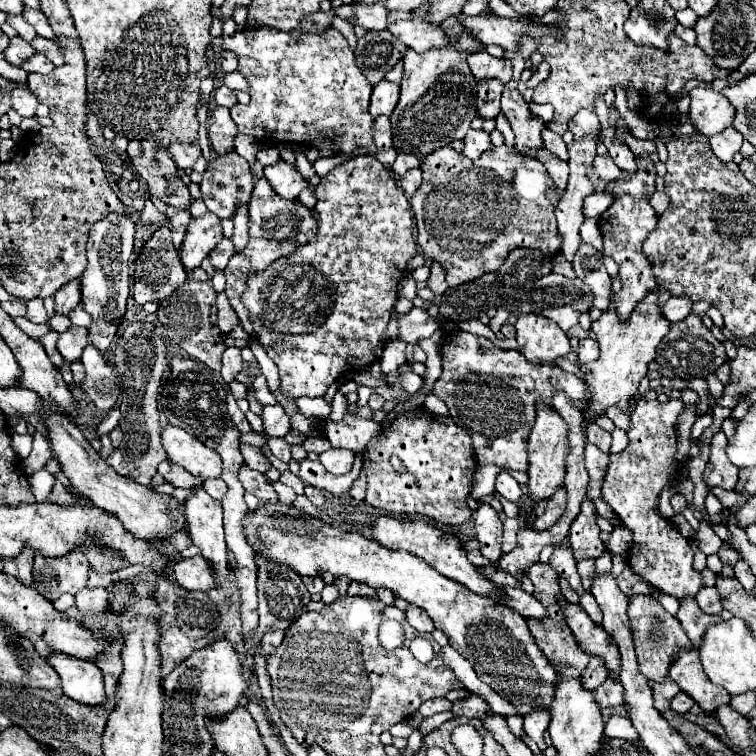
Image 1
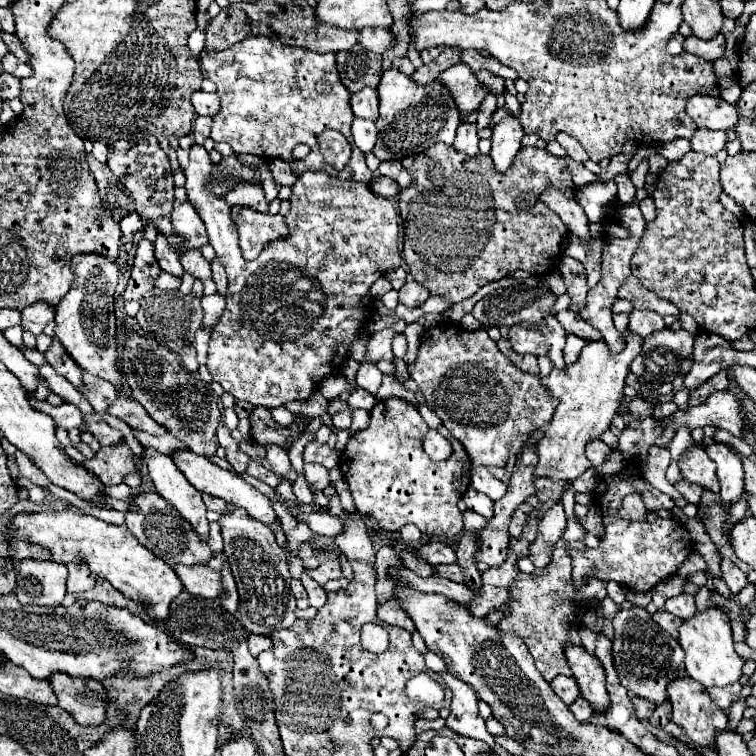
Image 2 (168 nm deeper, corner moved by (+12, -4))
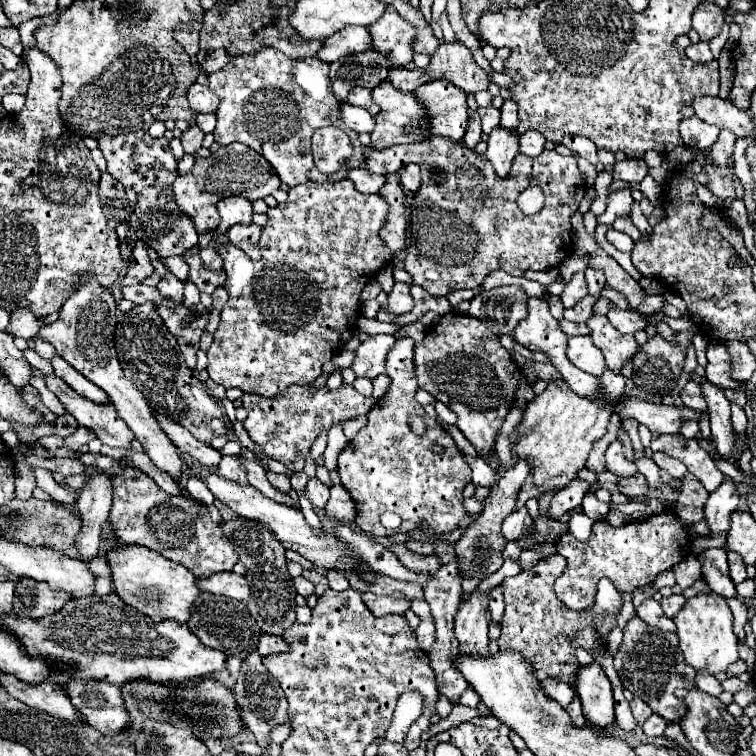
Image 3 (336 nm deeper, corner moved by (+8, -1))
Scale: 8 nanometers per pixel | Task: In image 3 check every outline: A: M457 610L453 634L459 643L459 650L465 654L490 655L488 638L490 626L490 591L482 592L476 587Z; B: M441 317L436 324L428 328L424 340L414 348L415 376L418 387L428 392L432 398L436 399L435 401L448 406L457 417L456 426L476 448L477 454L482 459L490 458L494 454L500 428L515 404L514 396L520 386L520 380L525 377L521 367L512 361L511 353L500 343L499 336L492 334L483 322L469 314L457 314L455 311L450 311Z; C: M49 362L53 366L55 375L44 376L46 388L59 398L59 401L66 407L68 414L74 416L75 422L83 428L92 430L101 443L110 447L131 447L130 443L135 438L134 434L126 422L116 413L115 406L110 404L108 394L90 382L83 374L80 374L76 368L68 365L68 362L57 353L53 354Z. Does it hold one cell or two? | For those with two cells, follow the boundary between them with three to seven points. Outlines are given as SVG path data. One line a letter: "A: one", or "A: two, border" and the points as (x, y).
A: one
B: one
C: two, border (55, 375), (57, 374), (61, 377), (84, 397), (95, 402), (109, 404)

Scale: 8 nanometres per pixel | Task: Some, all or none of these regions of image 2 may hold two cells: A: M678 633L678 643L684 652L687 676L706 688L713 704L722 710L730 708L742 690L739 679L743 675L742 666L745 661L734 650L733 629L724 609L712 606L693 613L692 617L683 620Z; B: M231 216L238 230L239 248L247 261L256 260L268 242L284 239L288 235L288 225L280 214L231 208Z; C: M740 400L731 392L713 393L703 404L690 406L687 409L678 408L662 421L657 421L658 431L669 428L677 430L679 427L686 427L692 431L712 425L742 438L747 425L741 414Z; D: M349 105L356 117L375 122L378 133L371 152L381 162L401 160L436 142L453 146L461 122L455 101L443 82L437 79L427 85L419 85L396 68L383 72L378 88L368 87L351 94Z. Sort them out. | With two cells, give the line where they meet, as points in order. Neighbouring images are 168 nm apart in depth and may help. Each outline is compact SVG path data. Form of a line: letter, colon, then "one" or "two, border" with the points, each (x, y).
A: two, border (738, 681), (736, 680), (723, 686), (708, 686), (706, 688)
B: one
C: one
D: two, border (376, 89), (378, 116), (375, 122)

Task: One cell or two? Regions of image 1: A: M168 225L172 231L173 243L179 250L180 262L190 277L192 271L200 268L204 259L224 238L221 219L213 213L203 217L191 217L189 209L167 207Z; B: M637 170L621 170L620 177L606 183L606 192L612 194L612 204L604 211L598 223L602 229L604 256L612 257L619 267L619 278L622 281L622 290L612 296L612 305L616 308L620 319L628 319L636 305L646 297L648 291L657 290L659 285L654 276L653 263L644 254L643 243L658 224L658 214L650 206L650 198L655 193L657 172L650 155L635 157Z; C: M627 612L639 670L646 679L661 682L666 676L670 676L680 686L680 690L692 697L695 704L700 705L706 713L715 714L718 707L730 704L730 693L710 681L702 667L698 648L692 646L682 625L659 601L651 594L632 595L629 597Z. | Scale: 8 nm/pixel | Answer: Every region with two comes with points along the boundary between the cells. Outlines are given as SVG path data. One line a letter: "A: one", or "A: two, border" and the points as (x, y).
A: two, border (191, 217), (185, 228), (179, 250)
B: one
C: two, border (692, 646), (684, 646), (672, 658), (667, 671), (668, 675)

